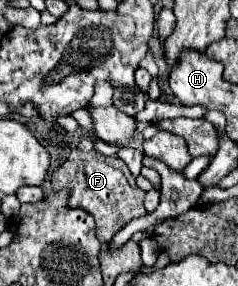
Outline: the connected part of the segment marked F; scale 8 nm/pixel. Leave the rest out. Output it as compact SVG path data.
M83 138L77 148L67 156L67 160L51 174L53 190L69 188L69 208L83 208L93 214L97 222L97 238L107 244L129 220L145 216L147 210L143 208L145 192L135 184L131 172L119 164L117 156L101 156L91 138Z

